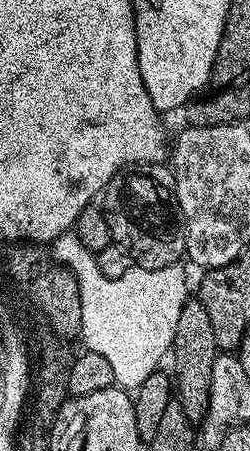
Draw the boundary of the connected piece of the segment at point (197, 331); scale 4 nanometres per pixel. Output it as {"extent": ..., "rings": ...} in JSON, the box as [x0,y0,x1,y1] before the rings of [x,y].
{"extent":[171,299,217,423],"rings":[[[188,299],[181,307],[181,319],[177,319],[177,331],[171,340],[175,373],[173,372],[173,393],[181,403],[185,415],[192,423],[203,420],[209,403],[209,391],[213,379],[213,363],[217,356],[213,339],[213,322],[198,299]]]}

